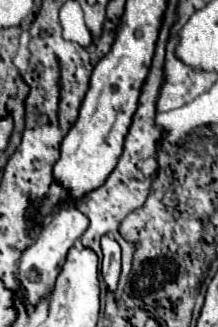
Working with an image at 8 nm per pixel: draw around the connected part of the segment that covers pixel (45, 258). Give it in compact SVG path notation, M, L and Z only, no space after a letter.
M70 202L70 204L64 204L66 208L58 208L56 214L54 214L54 220L50 226L46 226L42 230L42 234L38 236L36 244L32 244L30 248L24 250L22 258L20 258L20 264L18 264L18 270L16 270L16 280L18 284L26 290L28 294L28 300L30 304L38 304L42 298L46 298L46 294L54 288L54 282L56 282L56 276L60 274L62 266L64 266L64 260L66 260L66 254L68 250L74 246L74 242L86 232L88 228L88 218L76 210L76 206Z

